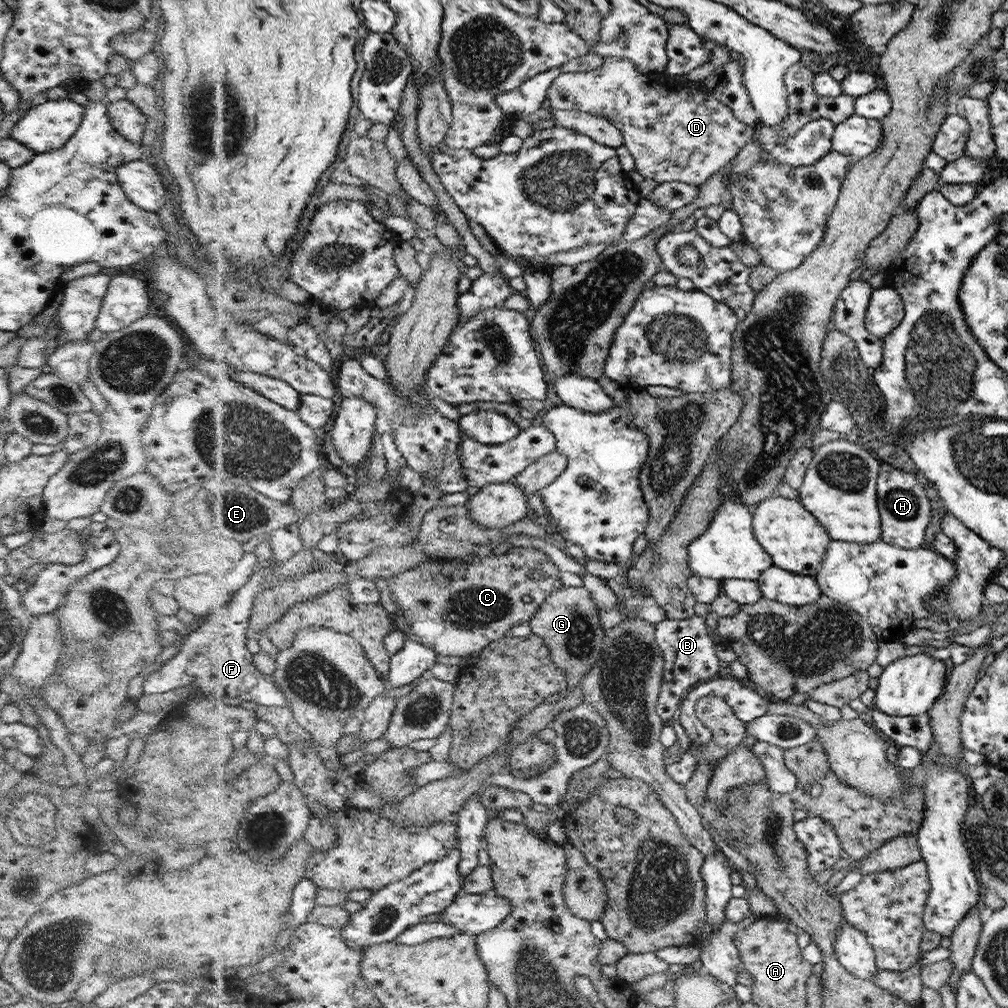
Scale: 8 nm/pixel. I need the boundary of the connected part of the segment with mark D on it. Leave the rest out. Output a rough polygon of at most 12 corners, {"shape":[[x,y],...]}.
{"shape":[[629,58],[560,73],[556,110],[609,119],[636,171],[730,186],[766,157],[754,126],[696,84]]}

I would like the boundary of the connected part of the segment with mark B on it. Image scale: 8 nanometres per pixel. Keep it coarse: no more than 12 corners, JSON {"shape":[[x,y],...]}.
{"shape":[[705,617],[655,624],[664,657],[656,712],[724,673]]}

